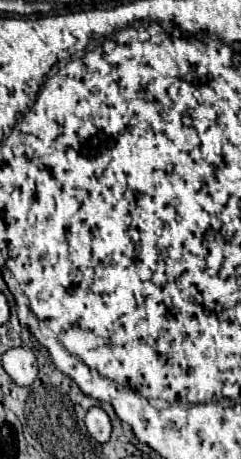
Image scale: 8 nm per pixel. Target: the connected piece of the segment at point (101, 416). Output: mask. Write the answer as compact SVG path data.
M91 407L85 417L85 427L97 443L105 443L111 435L111 421L101 407Z

